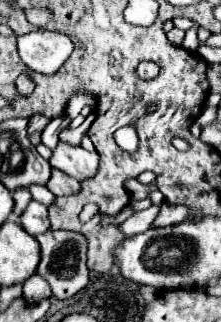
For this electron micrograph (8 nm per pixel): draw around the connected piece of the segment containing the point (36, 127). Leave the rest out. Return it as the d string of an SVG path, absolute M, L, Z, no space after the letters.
M32 116L30 122L28 122L28 138L34 146L40 144L40 134L42 134L42 128L48 124L50 120L46 120L46 116Z

